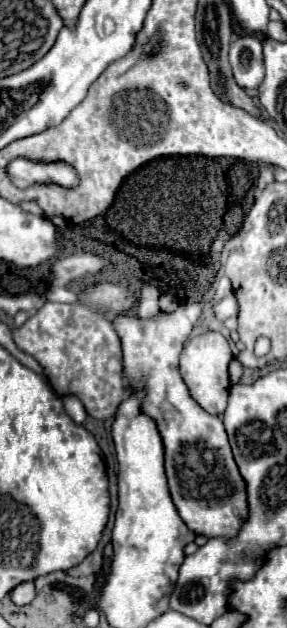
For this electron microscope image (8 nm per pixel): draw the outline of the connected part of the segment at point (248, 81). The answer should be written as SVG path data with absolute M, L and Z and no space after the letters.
M244 35L238 37L230 45L230 65L236 83L246 89L254 91L264 81L264 63L262 63L262 45L256 37Z

